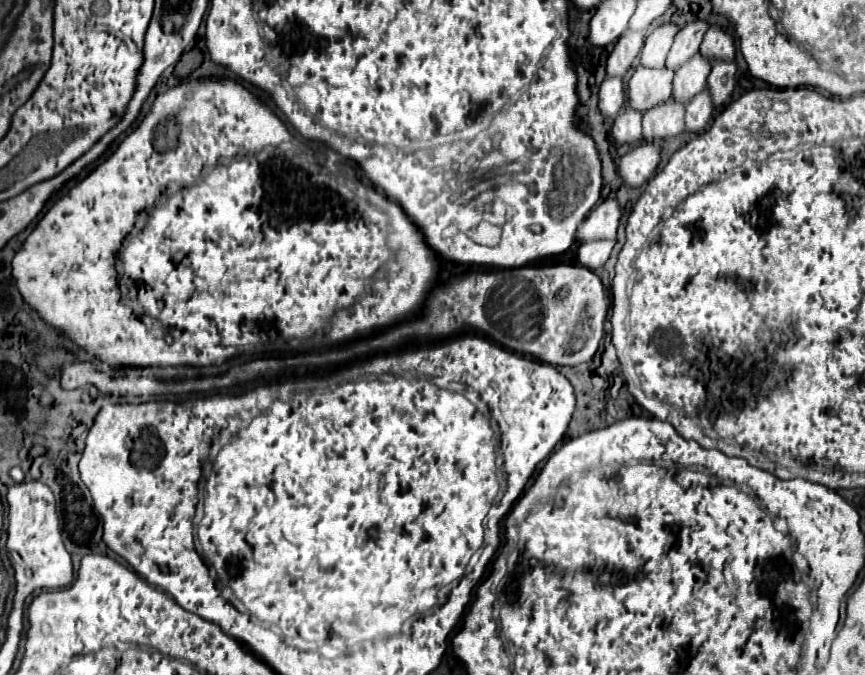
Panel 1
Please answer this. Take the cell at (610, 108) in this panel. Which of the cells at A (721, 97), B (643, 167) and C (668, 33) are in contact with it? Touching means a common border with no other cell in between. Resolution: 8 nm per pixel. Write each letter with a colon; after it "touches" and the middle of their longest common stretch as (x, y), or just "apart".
A: apart
B: apart
C: apart

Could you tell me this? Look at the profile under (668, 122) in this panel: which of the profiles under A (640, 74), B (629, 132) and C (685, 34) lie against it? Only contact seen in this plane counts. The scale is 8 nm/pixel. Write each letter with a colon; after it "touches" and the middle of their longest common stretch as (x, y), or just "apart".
A: touches (656, 105)
B: touches (641, 126)
C: apart

